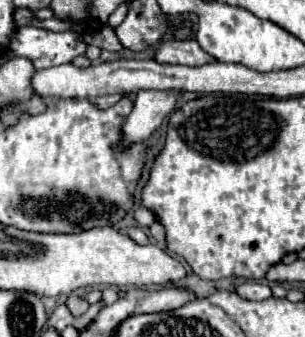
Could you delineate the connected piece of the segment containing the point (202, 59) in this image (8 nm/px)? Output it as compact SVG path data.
M164 40L154 52L154 60L162 64L186 64L186 66L202 66L212 62L196 40Z

